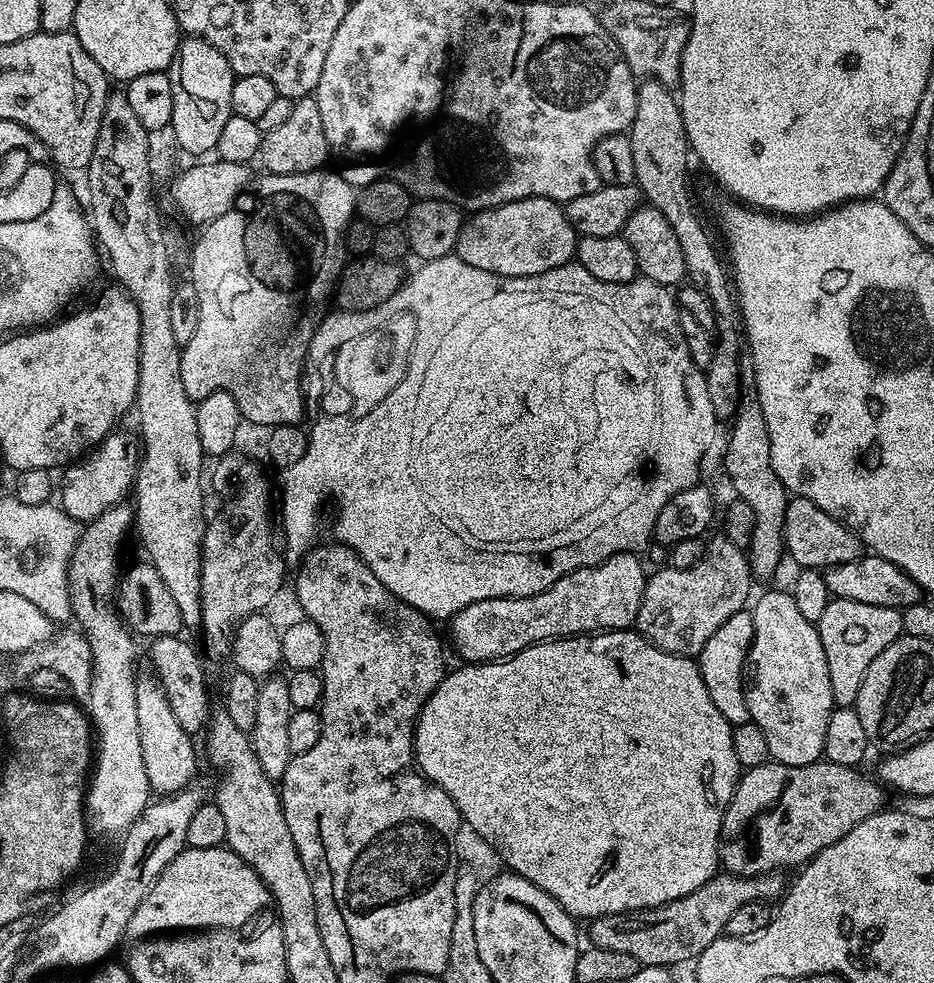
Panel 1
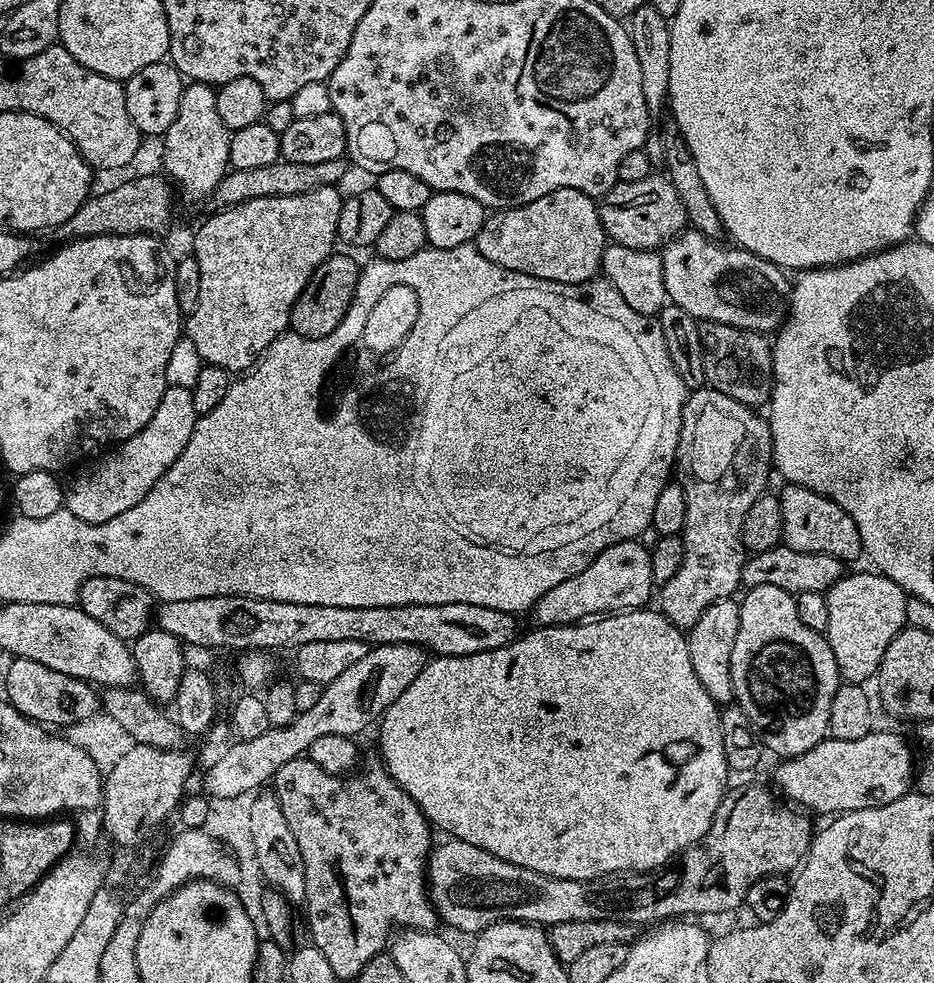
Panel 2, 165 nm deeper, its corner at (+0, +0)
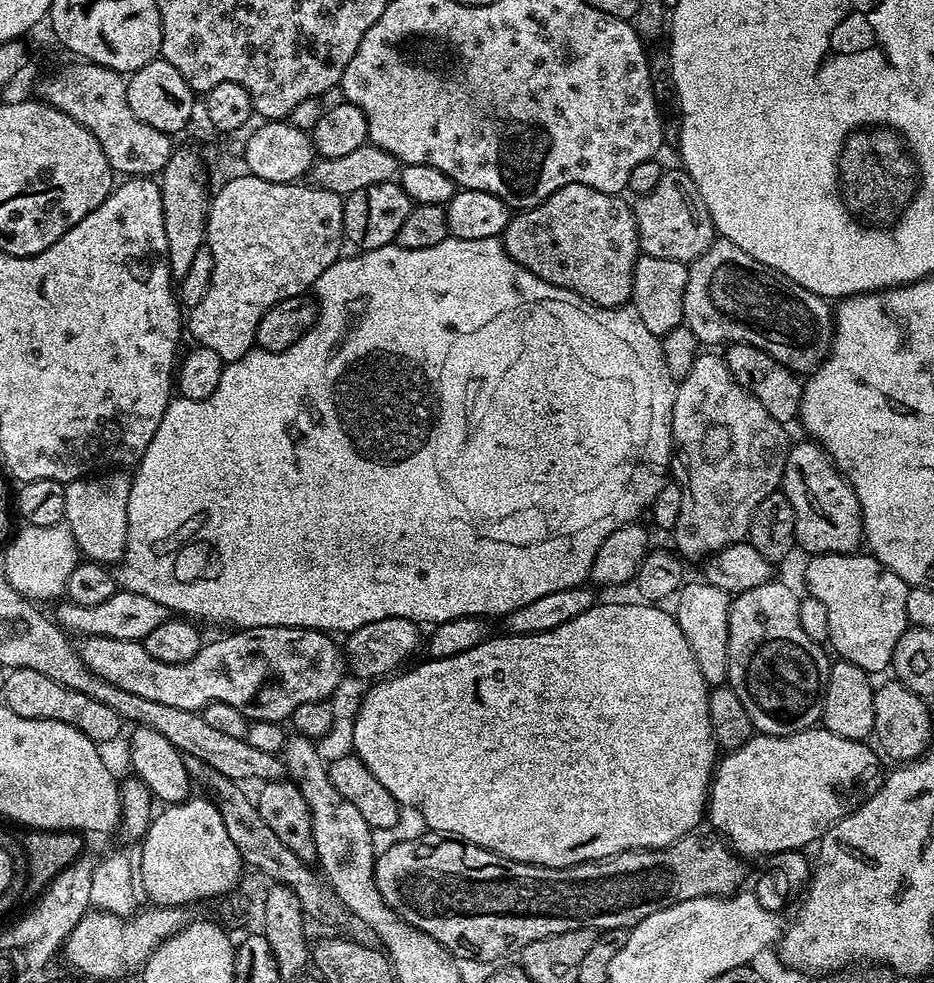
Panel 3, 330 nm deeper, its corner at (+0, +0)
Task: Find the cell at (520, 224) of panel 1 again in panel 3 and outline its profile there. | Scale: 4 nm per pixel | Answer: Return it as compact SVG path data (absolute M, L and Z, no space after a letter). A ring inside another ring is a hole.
M571 184L554 190L538 206L517 211L504 228L502 246L518 266L554 286L564 287L581 295L598 307L622 307L632 299L632 283L636 273L636 258L641 255L640 239L636 230L636 213L623 195L611 196L590 186Z

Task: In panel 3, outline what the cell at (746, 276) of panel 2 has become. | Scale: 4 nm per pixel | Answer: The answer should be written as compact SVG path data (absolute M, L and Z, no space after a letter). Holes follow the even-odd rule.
M717 238L696 260L688 265L686 290L684 291L684 324L705 345L749 344L758 346L770 354L779 364L784 364L797 374L810 374L828 357L832 349L834 312L825 297L798 286L780 272L767 268L762 262L750 258L746 250L734 246L734 242Z

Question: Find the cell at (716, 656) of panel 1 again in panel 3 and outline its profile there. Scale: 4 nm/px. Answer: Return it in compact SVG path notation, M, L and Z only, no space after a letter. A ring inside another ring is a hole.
M688 582L680 589L674 615L682 634L686 634L686 642L690 642L690 650L694 650L694 659L698 661L698 670L702 670L702 678L710 686L720 686L728 678L732 600L729 593L718 590L718 586L707 582L699 583Z

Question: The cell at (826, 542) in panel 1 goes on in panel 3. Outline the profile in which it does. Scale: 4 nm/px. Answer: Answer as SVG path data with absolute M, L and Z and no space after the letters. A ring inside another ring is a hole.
M815 442L808 444L793 443L788 450L788 457L784 463L784 479L782 491L790 506L794 510L794 530L799 551L808 552L812 556L822 554L856 554L864 544L864 519L860 513L860 503L852 483L845 476L840 475L831 456Z

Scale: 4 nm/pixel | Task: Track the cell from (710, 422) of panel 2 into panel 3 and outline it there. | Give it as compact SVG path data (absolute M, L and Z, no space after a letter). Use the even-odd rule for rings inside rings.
M701 354L697 356L694 366L690 366L690 374L686 374L686 378L679 381L676 388L677 396L674 398L673 408L673 454L670 472L674 477L675 483L679 484L682 490L682 510L678 510L678 522L675 528L671 529L670 536L676 539L674 548L681 557L689 558L688 556L700 556L699 558L707 558L714 552L722 551L726 546L741 543L741 541L747 537L750 518L754 514L758 502L762 502L762 498L766 498L771 492L777 491L777 489L781 487L784 479L784 463L788 457L790 439L788 440L787 434L784 433L787 432L785 425L779 424L774 418L770 418L770 414L766 414L762 402L755 400L755 398L736 381L734 374L730 374L728 363L724 361L723 355L707 356L707 354Z

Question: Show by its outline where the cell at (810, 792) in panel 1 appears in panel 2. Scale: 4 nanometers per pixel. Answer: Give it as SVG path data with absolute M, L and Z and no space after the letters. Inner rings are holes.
M764 788L732 791L725 791L710 830L682 853L678 860L680 869L670 873L664 889L653 896L648 896L650 876L646 872L615 872L612 876L600 876L597 880L563 880L514 866L514 862L506 862L478 846L470 846L470 842L451 838L445 839L445 844L437 843L429 855L426 869L428 895L436 907L437 917L443 923L445 920L450 927L461 928L464 932L472 932L471 934L480 933L497 920L521 920L523 924L541 926L551 926L558 922L613 920L637 926L636 924L655 925L673 918L700 918L696 916L732 912L739 904L741 907L747 901L748 891L754 882L764 876L782 876L799 869L804 857L808 855L808 847L811 846L814 835L814 827L807 820L809 817L803 811L789 806L783 799L776 800L775 791L767 792Z

